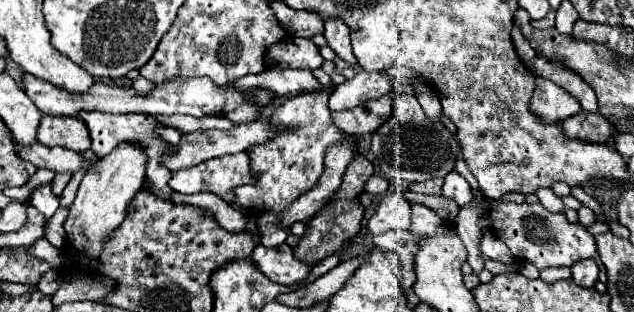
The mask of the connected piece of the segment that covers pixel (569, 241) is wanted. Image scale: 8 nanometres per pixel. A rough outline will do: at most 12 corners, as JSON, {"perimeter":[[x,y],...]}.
{"perimeter":[[495,202],[491,232],[515,258],[573,266],[597,258],[581,224],[543,204]]}

